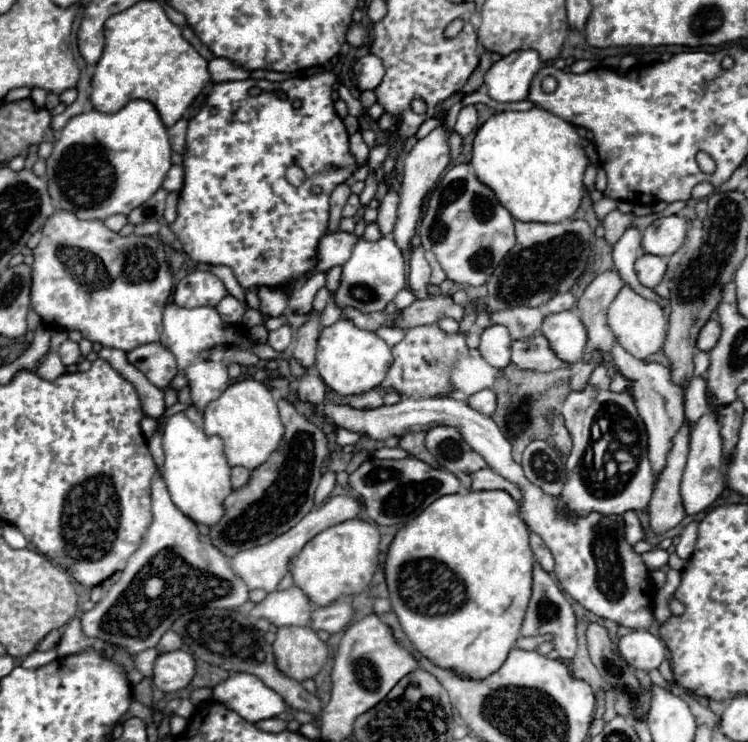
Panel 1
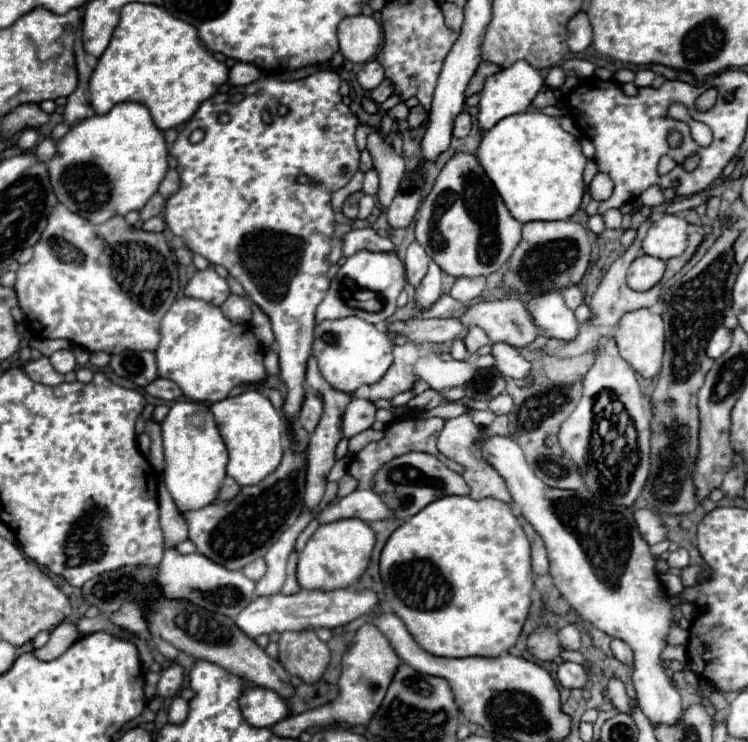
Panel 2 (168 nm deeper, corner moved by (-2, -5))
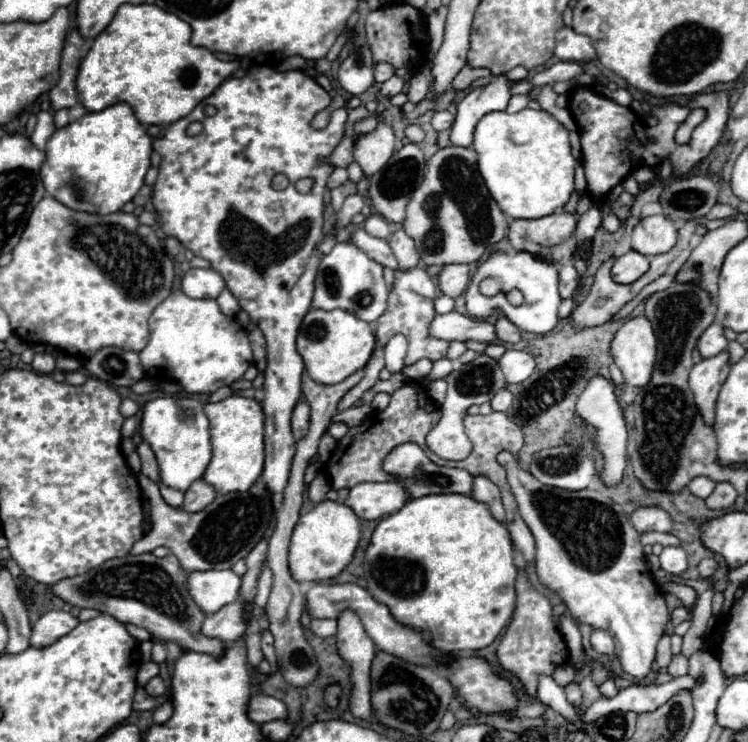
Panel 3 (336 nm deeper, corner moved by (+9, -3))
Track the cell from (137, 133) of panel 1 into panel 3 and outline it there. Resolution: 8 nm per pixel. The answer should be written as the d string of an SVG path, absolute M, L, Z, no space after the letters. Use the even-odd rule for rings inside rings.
M116 103L98 113L86 113L74 123L68 123L62 129L56 129L46 145L46 161L42 165L40 177L46 193L56 197L62 205L68 205L76 211L86 213L116 213L128 201L134 199L138 189L144 185L144 175L150 169L152 137L146 133L144 125L136 121L130 105Z

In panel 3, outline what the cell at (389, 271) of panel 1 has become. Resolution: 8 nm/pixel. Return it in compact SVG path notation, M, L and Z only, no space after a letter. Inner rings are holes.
M336 243L334 249L320 261L320 269L316 275L316 291L314 291L314 309L344 309L354 317L360 317L366 323L376 321L386 311L388 289L384 281L384 267L372 261L366 253L362 253L352 243Z

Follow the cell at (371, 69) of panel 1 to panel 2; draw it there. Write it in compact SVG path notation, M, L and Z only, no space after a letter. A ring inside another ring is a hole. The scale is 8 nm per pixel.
M367 61L361 67L361 71L357 73L357 81L365 91L375 89L383 79L385 79L385 75L383 75L383 67L379 61Z

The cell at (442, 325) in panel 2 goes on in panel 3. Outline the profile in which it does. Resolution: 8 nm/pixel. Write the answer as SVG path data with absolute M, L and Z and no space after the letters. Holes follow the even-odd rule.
M458 311L436 315L434 321L430 323L430 335L436 339L444 339L444 341L454 341L454 339L458 341L472 339L472 341L482 341L482 343L496 341L492 323L462 315Z

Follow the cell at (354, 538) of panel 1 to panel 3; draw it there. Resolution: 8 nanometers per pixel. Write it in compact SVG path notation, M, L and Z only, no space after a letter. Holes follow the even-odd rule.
M322 501L312 511L304 513L292 533L290 541L290 573L294 581L320 583L338 577L352 561L360 541L360 519L354 511L336 501Z

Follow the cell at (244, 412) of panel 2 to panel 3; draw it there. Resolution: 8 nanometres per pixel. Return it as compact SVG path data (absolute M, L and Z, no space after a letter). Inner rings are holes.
M230 395L218 403L206 403L204 413L210 419L210 435L212 435L212 461L204 473L204 481L210 483L220 495L232 491L246 491L264 471L264 411L256 399Z

